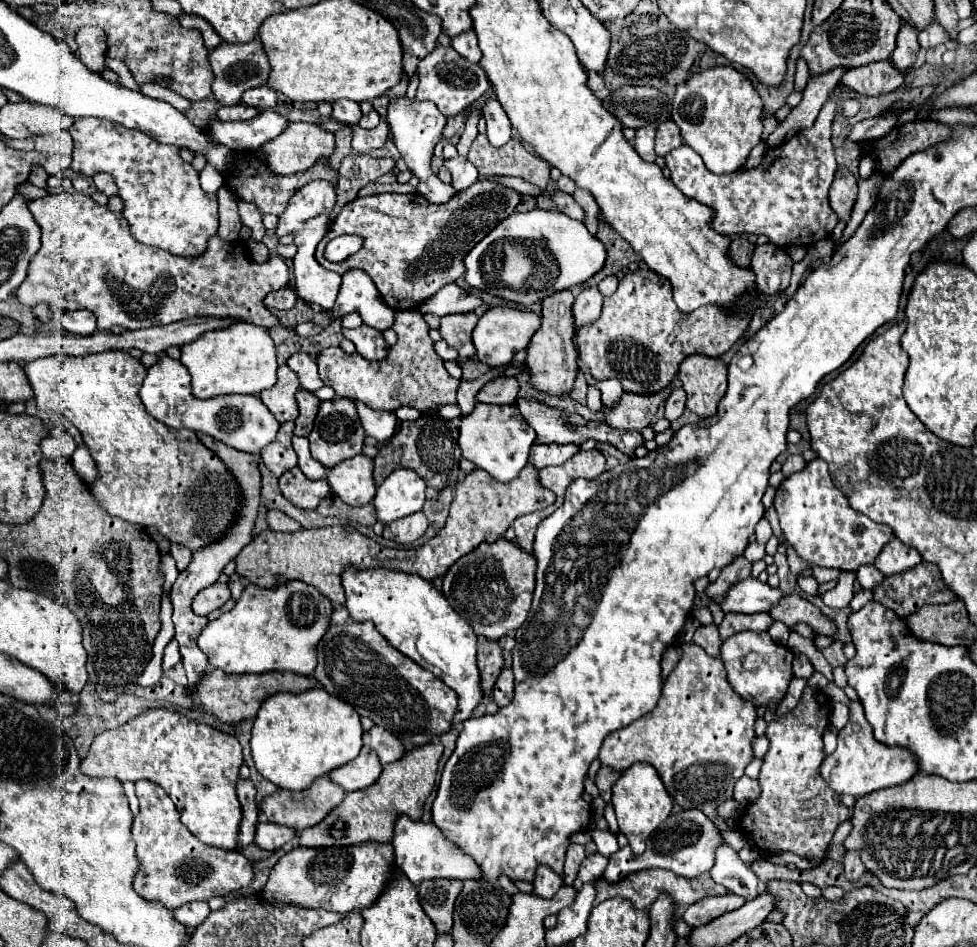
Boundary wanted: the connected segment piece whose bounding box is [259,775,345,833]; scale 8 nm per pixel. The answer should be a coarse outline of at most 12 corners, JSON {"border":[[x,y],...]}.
{"border":[[329,777],[259,803],[267,821],[299,833],[321,823],[345,791]]}

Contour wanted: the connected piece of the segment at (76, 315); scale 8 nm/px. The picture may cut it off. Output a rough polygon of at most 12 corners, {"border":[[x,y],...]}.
{"border":[[85,309],[55,317],[69,333],[91,335],[95,317]]}

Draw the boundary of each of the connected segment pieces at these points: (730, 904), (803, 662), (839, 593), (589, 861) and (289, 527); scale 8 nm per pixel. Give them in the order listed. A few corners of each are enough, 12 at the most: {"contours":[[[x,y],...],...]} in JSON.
{"contours":[[[739,895],[705,897],[689,905],[683,921],[699,927],[739,909]],[[802,653],[793,660],[795,677],[809,679],[814,667]],[[843,571],[837,587],[823,593],[823,603],[833,609],[853,599],[855,573]],[[601,853],[589,855],[577,873],[575,889],[595,881],[607,867]],[[277,509],[267,511],[271,531],[301,529],[295,519]]]}

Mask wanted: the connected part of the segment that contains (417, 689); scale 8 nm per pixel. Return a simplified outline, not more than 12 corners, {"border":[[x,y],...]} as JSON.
{"border":[[333,611],[315,679],[413,745],[459,703],[371,621]]}

